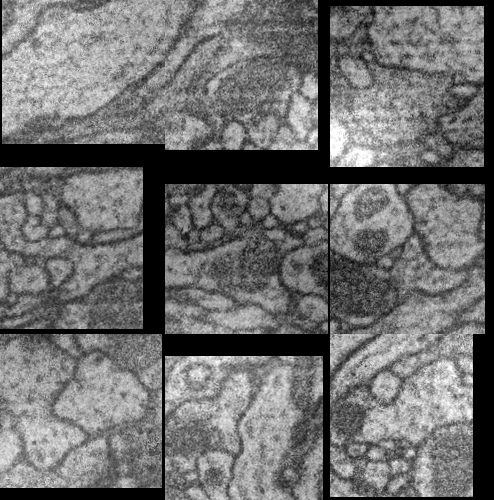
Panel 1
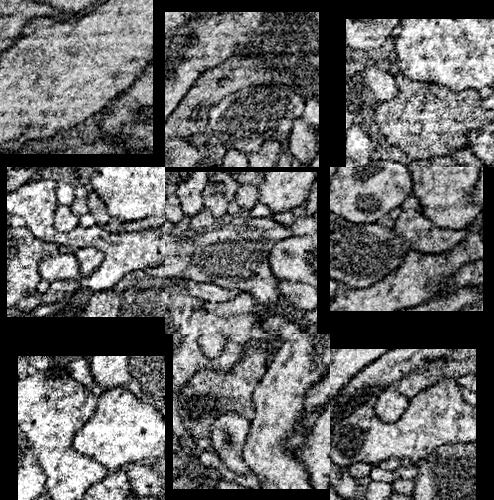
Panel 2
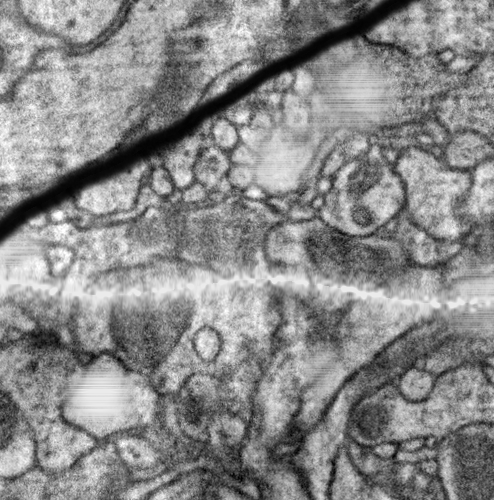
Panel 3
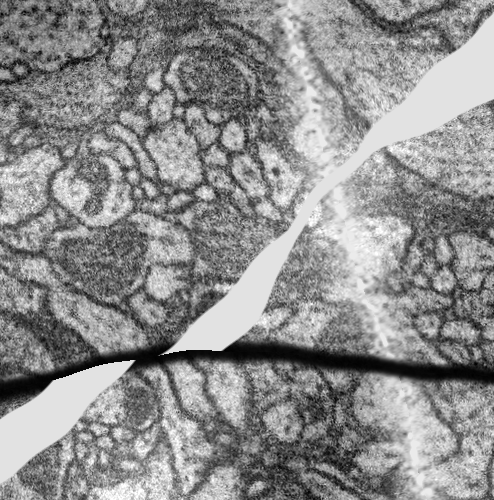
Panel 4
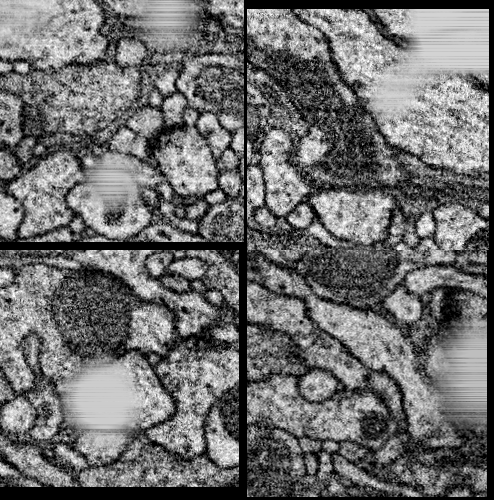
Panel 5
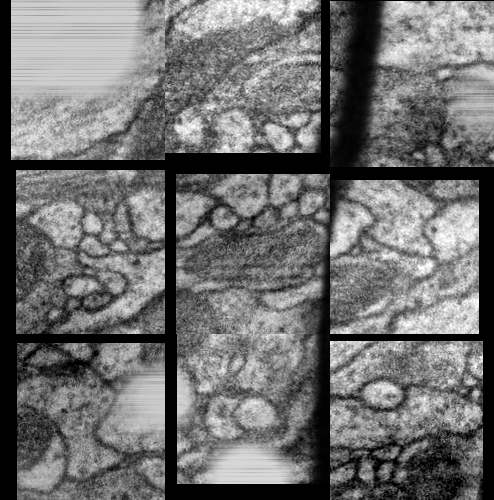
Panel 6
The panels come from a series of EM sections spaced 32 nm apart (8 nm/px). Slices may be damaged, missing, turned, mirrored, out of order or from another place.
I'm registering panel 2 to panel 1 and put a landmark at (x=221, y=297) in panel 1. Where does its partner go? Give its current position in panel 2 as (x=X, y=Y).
(x=210, y=285)

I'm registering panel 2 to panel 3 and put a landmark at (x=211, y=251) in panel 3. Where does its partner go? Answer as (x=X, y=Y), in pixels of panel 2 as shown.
(x=218, y=271)

